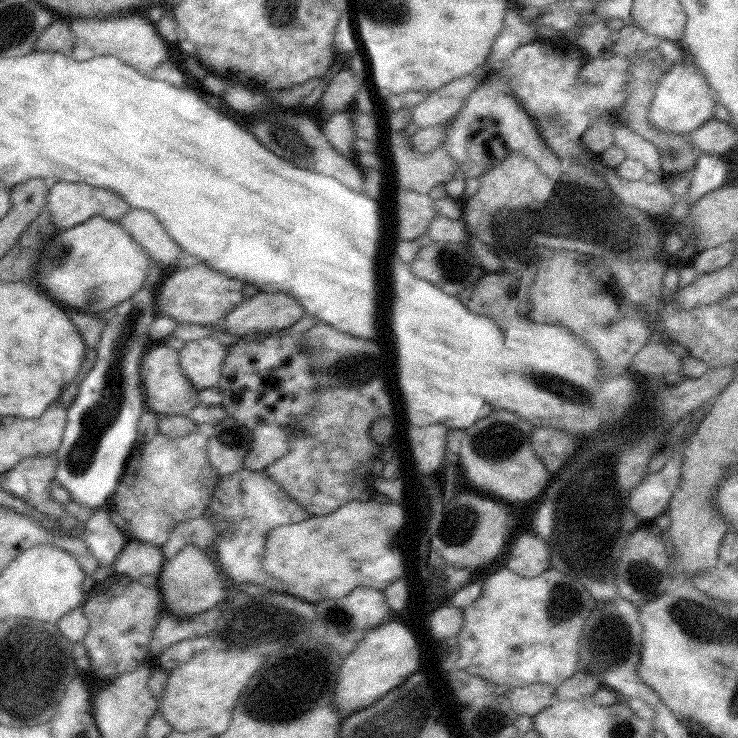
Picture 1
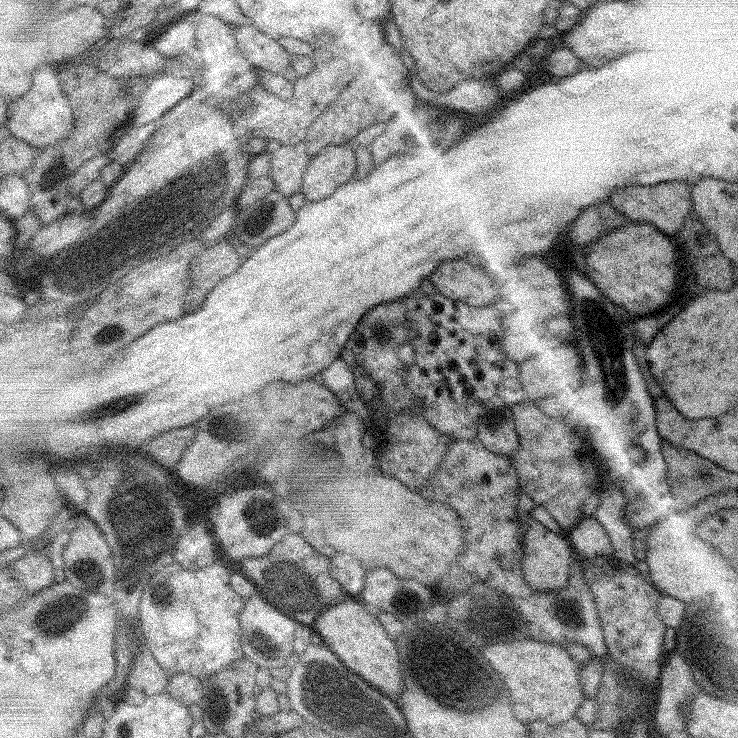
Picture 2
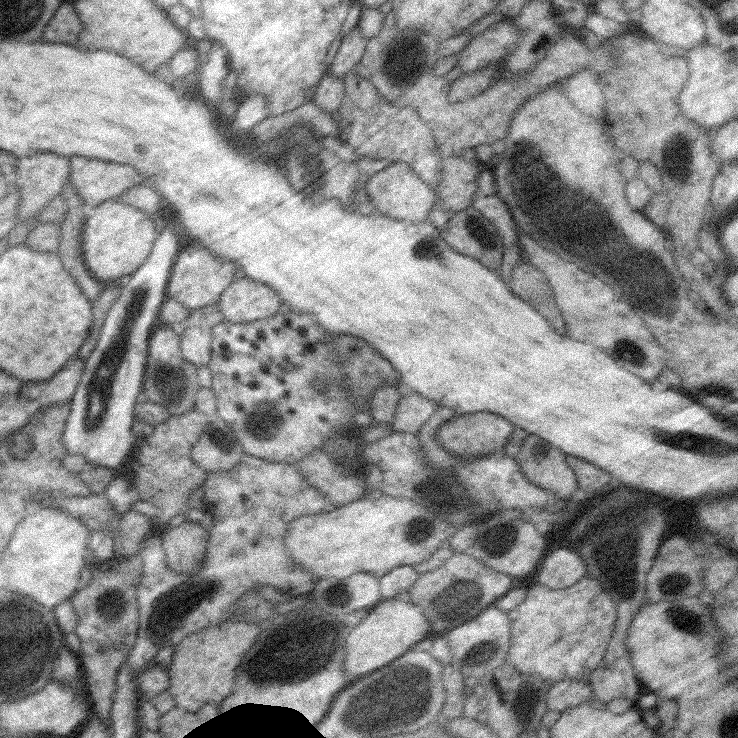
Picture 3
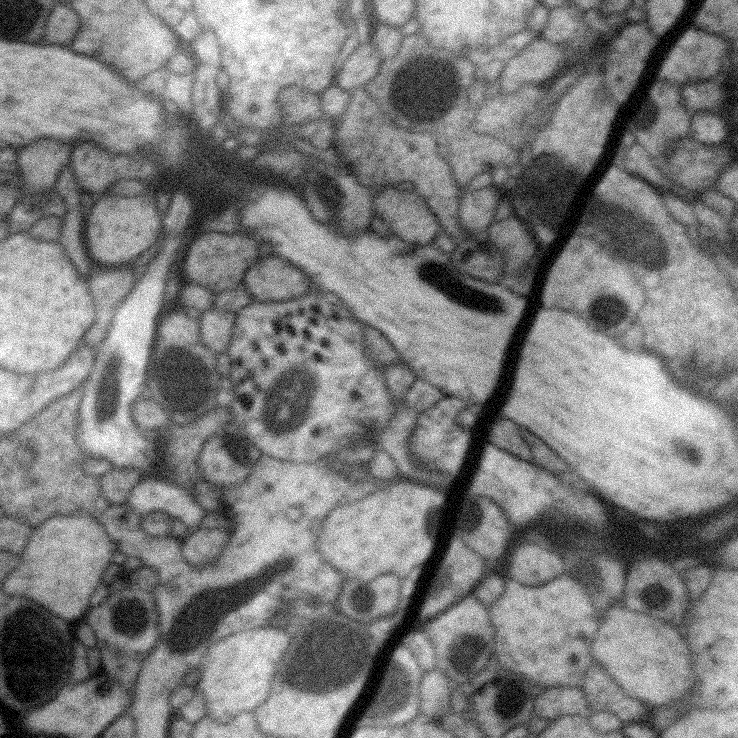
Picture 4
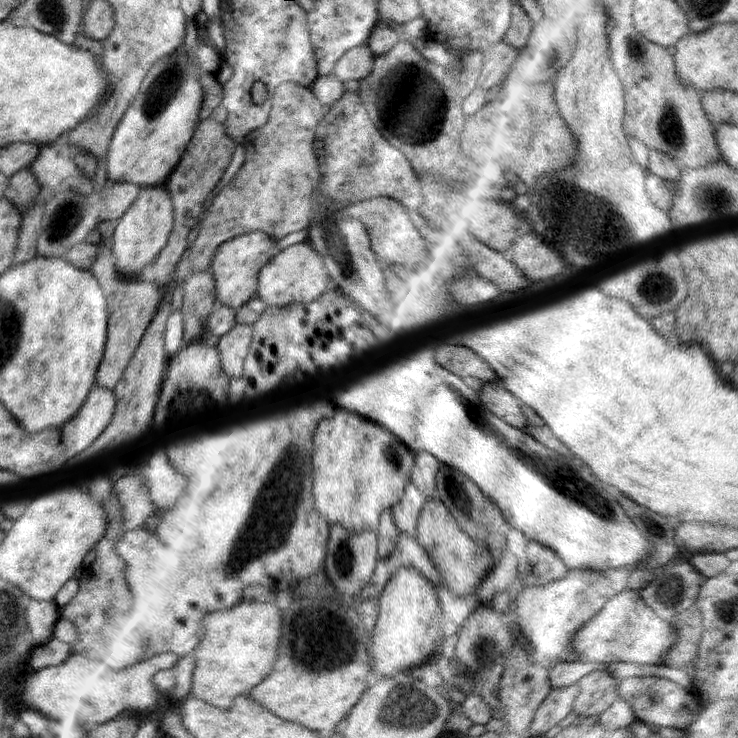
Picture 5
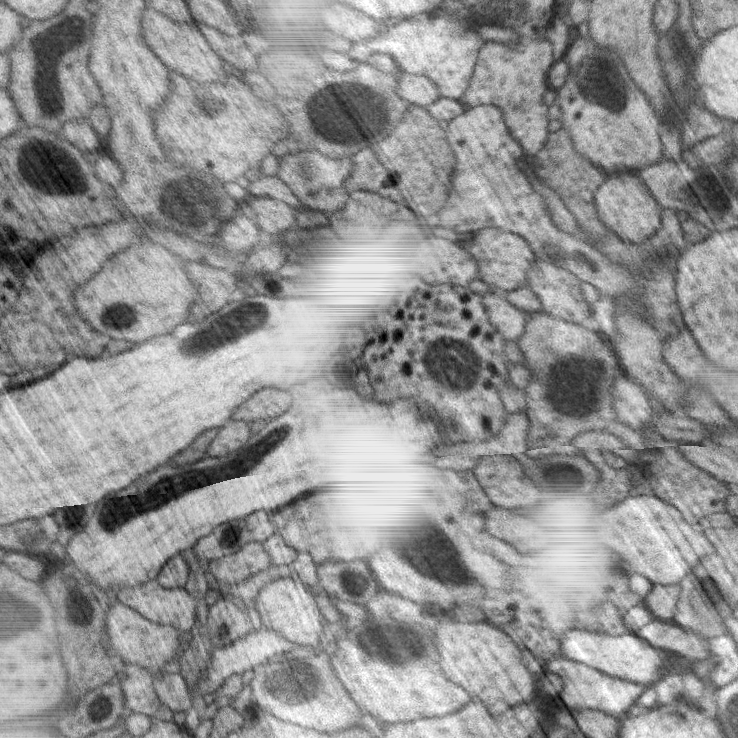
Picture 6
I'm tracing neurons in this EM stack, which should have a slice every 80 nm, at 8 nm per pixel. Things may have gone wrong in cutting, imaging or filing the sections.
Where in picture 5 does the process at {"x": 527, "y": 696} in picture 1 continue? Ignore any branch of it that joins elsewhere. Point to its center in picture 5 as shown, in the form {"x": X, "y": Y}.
{"x": 598, "y": 693}

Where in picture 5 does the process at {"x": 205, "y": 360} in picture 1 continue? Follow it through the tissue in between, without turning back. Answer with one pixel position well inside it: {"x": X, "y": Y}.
{"x": 233, "y": 351}

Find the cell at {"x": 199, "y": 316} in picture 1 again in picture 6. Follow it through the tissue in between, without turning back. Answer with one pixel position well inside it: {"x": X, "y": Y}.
{"x": 503, "y": 256}

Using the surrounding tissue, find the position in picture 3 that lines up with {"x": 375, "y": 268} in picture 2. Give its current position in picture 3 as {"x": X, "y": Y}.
{"x": 338, "y": 301}

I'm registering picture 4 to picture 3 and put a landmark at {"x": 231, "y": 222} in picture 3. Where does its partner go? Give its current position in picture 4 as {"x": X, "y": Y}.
{"x": 242, "y": 211}

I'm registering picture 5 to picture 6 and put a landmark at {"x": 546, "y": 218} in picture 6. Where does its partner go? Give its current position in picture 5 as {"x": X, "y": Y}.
{"x": 214, "y": 218}

